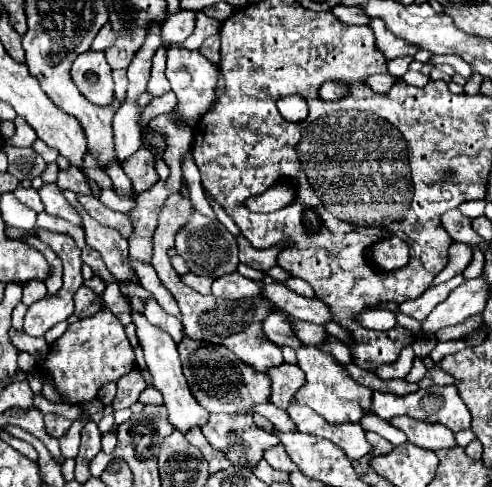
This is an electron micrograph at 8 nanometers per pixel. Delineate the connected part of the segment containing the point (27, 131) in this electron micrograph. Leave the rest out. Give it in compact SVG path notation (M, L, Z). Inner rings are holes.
M20 116L14 120L14 126L16 126L16 132L14 132L12 138L6 140L6 144L10 144L10 146L30 146L36 140L36 132Z

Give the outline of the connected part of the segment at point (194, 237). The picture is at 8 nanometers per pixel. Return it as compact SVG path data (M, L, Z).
M198 212L192 214L190 222L176 236L176 252L186 260L194 274L214 274L216 278L236 270L238 266L238 246L236 238L220 224Z

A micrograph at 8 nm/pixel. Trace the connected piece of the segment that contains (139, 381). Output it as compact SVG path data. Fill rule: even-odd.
M132 370L132 374L126 374L124 378L120 378L116 396L114 396L112 404L110 404L112 412L122 410L122 408L130 408L138 400L138 396L140 396L140 392L144 388L146 388L146 382L144 382L144 378L140 376L138 370Z

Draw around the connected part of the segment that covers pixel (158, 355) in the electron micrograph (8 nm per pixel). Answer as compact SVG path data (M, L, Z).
M132 310L132 324L136 326L136 336L138 336L140 346L144 350L144 358L146 358L148 372L152 374L152 382L162 392L162 396L164 396L164 404L168 408L168 420L180 432L186 432L192 426L202 426L208 420L210 414L196 402L196 398L192 398L192 392L188 390L186 378L182 374L180 358L178 358L178 348L176 348L176 342L172 342L172 336L164 334L164 330L156 330L156 326L152 326L144 318L144 314L134 312L134 310Z

